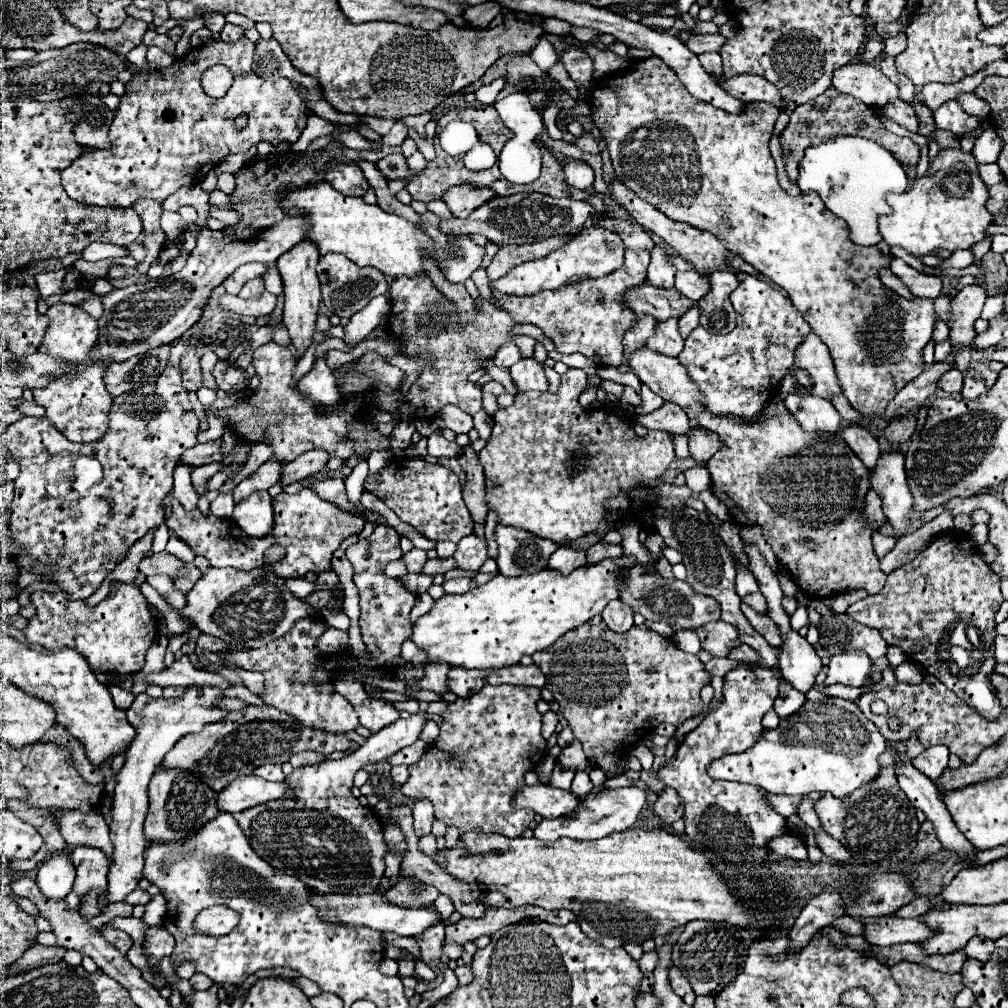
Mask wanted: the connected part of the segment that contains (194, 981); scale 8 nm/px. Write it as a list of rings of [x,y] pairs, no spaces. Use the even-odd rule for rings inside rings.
[[[195,973],[189,981],[193,989],[199,991],[205,991],[213,985],[213,982],[202,973]]]

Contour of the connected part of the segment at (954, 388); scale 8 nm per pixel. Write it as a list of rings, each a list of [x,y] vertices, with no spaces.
[[[951,368],[939,378],[939,388],[949,394],[959,394],[963,388],[963,374],[957,368]]]

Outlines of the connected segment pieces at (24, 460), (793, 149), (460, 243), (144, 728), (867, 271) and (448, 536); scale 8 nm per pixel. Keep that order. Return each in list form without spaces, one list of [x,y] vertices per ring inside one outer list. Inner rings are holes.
[[[171,364],[163,370],[163,374],[159,376],[157,386],[151,394],[127,392],[113,400],[109,430],[107,430],[105,438],[97,444],[89,446],[89,444],[69,442],[61,432],[57,432],[57,428],[53,428],[53,424],[49,422],[47,416],[41,416],[41,418],[27,416],[27,418],[21,418],[19,422],[11,424],[5,432],[5,440],[7,440],[9,452],[19,460],[19,466],[21,466],[19,478],[15,480],[15,496],[11,502],[11,510],[13,510],[11,536],[19,544],[23,544],[29,552],[29,556],[25,556],[23,560],[21,560],[21,556],[17,558],[19,568],[31,570],[33,560],[51,564],[57,570],[57,574],[51,580],[55,580],[63,588],[63,592],[69,594],[71,600],[85,600],[87,596],[91,596],[101,586],[101,582],[107,578],[107,574],[117,566],[117,562],[121,562],[127,556],[129,546],[135,540],[139,540],[141,536],[145,536],[145,532],[149,528],[163,524],[165,512],[163,512],[161,500],[167,496],[167,492],[173,486],[173,470],[175,470],[181,454],[187,448],[197,444],[197,434],[199,434],[199,418],[195,416],[193,406],[187,398],[179,368],[175,368]],[[61,450],[87,454],[87,456],[97,458],[103,464],[105,476],[97,486],[91,488],[89,496],[69,502],[69,500],[61,500],[61,498],[51,498],[45,494],[43,466],[51,458],[51,452],[61,452]]]
[[[829,86],[821,96],[817,96],[817,100],[795,106],[787,128],[779,136],[783,162],[785,162],[785,170],[787,170],[789,180],[797,182],[797,176],[799,176],[797,166],[803,160],[803,152],[809,146],[817,146],[817,144],[821,144],[829,138],[835,138],[835,136],[869,138],[869,140],[877,142],[879,146],[887,148],[895,156],[895,160],[903,166],[917,166],[917,162],[919,162],[919,146],[909,136],[897,136],[897,134],[889,132],[885,128],[885,124],[879,120],[879,112],[875,108],[869,108],[869,106],[861,104],[861,100],[857,100],[853,96],[845,96],[845,94],[837,92],[833,86]]]
[[[411,202],[415,212],[423,214],[425,218],[425,232],[443,248],[447,250],[447,280],[453,284],[463,284],[471,274],[481,266],[481,260],[485,256],[485,248],[477,246],[475,242],[469,240],[469,236],[445,236],[439,232],[437,218],[435,214],[427,212],[423,202]]]
[[[187,688],[185,696],[179,698],[151,698],[147,694],[139,694],[131,708],[127,710],[127,720],[135,728],[135,738],[127,750],[125,764],[117,774],[117,786],[113,796],[113,824],[111,824],[111,840],[115,846],[115,856],[109,868],[109,890],[107,900],[123,900],[141,880],[143,872],[143,852],[147,848],[147,840],[143,836],[143,820],[147,814],[147,786],[153,772],[159,768],[165,754],[177,744],[185,734],[201,732],[209,722],[219,722],[227,712],[213,708],[213,704],[221,698],[217,688]]]
[[[651,56],[651,58],[645,58],[641,62],[637,62],[635,66],[627,68],[627,70],[621,70],[617,74],[611,74],[611,76],[605,76],[601,80],[595,80],[593,82],[593,98],[589,98],[589,104],[593,108],[597,108],[597,112],[593,114],[593,120],[597,124],[597,128],[601,130],[605,142],[607,142],[607,148],[609,148],[609,156],[611,156],[611,162],[613,162],[613,170],[615,174],[621,178],[621,182],[631,188],[637,196],[641,196],[641,200],[653,204],[659,212],[663,212],[665,216],[669,216],[671,220],[677,220],[677,222],[687,222],[699,230],[707,230],[711,232],[713,236],[717,236],[719,240],[723,240],[727,244],[729,250],[737,252],[743,256],[745,262],[749,262],[755,270],[759,270],[761,274],[765,274],[775,286],[783,288],[789,298],[793,300],[795,308],[803,314],[803,318],[809,322],[811,330],[823,340],[823,344],[829,348],[831,352],[831,358],[835,362],[835,370],[837,370],[837,376],[839,376],[839,382],[841,382],[841,388],[843,388],[843,394],[847,396],[847,400],[851,402],[851,406],[855,410],[859,410],[863,416],[881,416],[887,402],[897,394],[899,388],[903,388],[905,382],[913,380],[915,376],[921,374],[923,370],[923,348],[925,344],[931,340],[933,336],[933,328],[935,328],[935,322],[937,322],[937,314],[935,314],[935,308],[933,308],[933,298],[919,298],[919,296],[913,296],[913,298],[903,298],[899,296],[897,292],[889,290],[883,282],[881,282],[881,276],[879,276],[879,270],[889,266],[891,260],[895,258],[891,252],[889,254],[883,254],[877,246],[857,246],[853,244],[851,236],[849,236],[849,228],[845,224],[845,220],[833,216],[833,212],[829,212],[823,204],[823,200],[815,194],[815,192],[807,192],[807,194],[799,194],[799,196],[791,196],[787,194],[779,180],[777,180],[777,170],[775,170],[775,162],[773,162],[773,156],[769,156],[769,140],[771,140],[771,134],[773,134],[773,124],[777,120],[777,116],[781,114],[779,108],[773,108],[771,104],[767,102],[751,102],[745,106],[745,110],[741,114],[729,114],[721,108],[715,108],[713,104],[707,104],[707,102],[701,102],[693,96],[689,96],[687,88],[677,80],[677,74],[663,62],[663,60],[657,60],[657,56]]]
[[[401,458],[399,462],[397,460],[391,462],[379,474],[369,476],[365,482],[365,488],[371,490],[377,498],[381,498],[403,522],[415,526],[421,534],[425,534],[427,538],[431,538],[435,542],[439,542],[439,540],[459,542],[463,536],[473,534],[473,518],[469,516],[469,510],[463,502],[459,478],[452,470],[441,464],[429,464],[423,458]]]

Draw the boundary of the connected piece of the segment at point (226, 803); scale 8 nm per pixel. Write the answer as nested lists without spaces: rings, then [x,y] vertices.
[[[241,776],[233,780],[229,788],[221,790],[217,796],[217,806],[221,812],[243,812],[247,808],[279,800],[289,790],[289,782],[269,782],[259,776]]]

